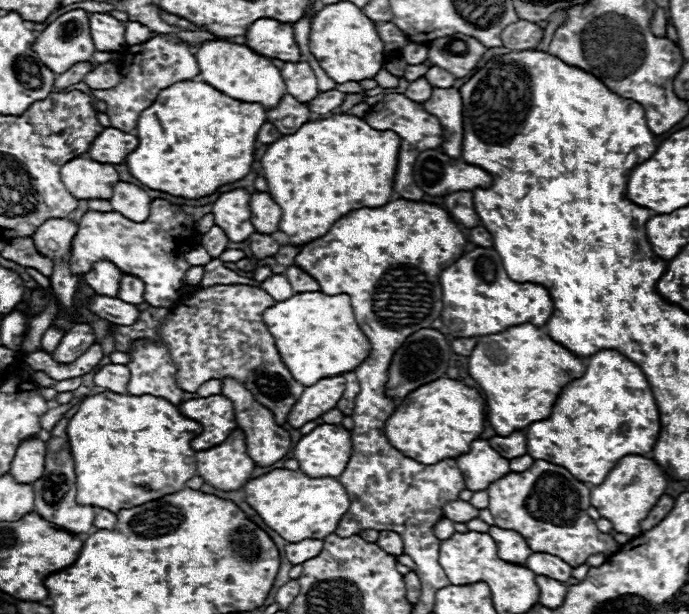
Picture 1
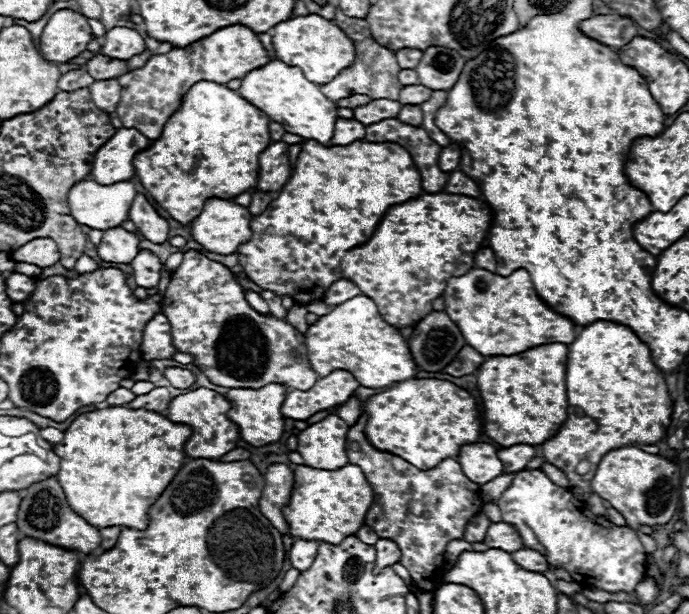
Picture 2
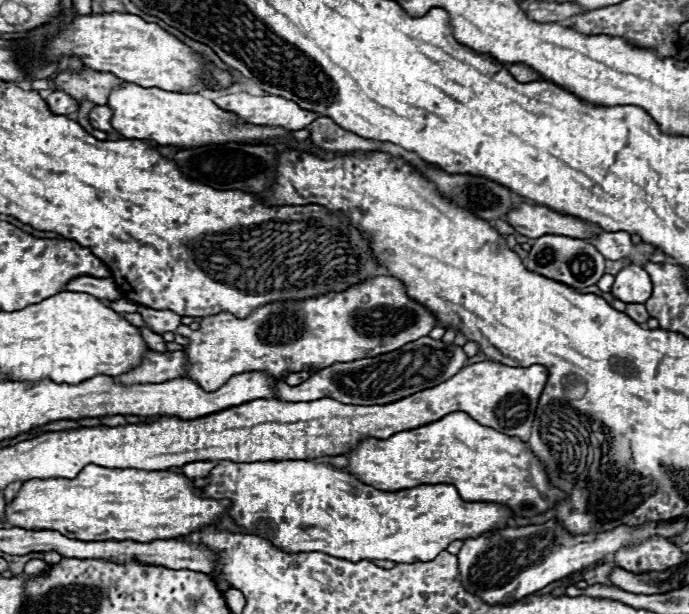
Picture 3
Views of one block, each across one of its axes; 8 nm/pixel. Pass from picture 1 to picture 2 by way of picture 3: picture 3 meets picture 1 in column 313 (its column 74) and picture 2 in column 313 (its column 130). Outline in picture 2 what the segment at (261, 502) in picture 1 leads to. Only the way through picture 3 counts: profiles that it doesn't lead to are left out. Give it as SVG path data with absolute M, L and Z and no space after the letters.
M346 464L338 470L316 470L310 466L296 466L292 498L288 506L282 508L282 514L290 524L292 536L302 540L340 544L344 538L354 536L364 526L364 518L372 500L372 486L368 484L360 466Z

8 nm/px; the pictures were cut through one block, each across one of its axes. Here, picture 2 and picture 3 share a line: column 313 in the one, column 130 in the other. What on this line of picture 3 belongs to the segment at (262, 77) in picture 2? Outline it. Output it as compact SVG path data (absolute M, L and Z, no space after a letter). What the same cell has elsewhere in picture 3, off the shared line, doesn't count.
M122 82L120 88L114 88L108 96L108 106L112 108L112 128L124 138L132 140L150 140L158 146L188 146L198 148L204 144L228 144L228 142L246 142L262 140L280 134L288 134L284 128L266 128L266 126L236 126L236 116L220 110L212 100L200 94L176 94L164 92L160 88L142 88L132 82Z

